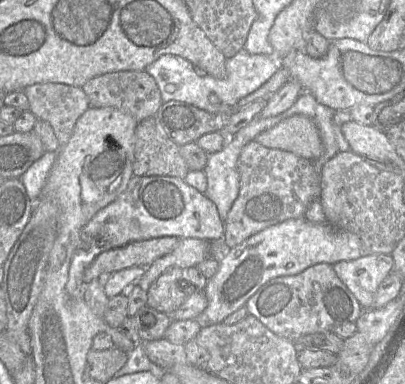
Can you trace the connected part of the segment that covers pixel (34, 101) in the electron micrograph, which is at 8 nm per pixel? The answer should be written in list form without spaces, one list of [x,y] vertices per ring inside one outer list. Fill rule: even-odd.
[[[63,83],[33,84],[24,89],[29,101],[29,111],[36,118],[48,122],[58,139],[59,149],[69,141],[79,117],[90,107],[88,98],[81,87]]]

